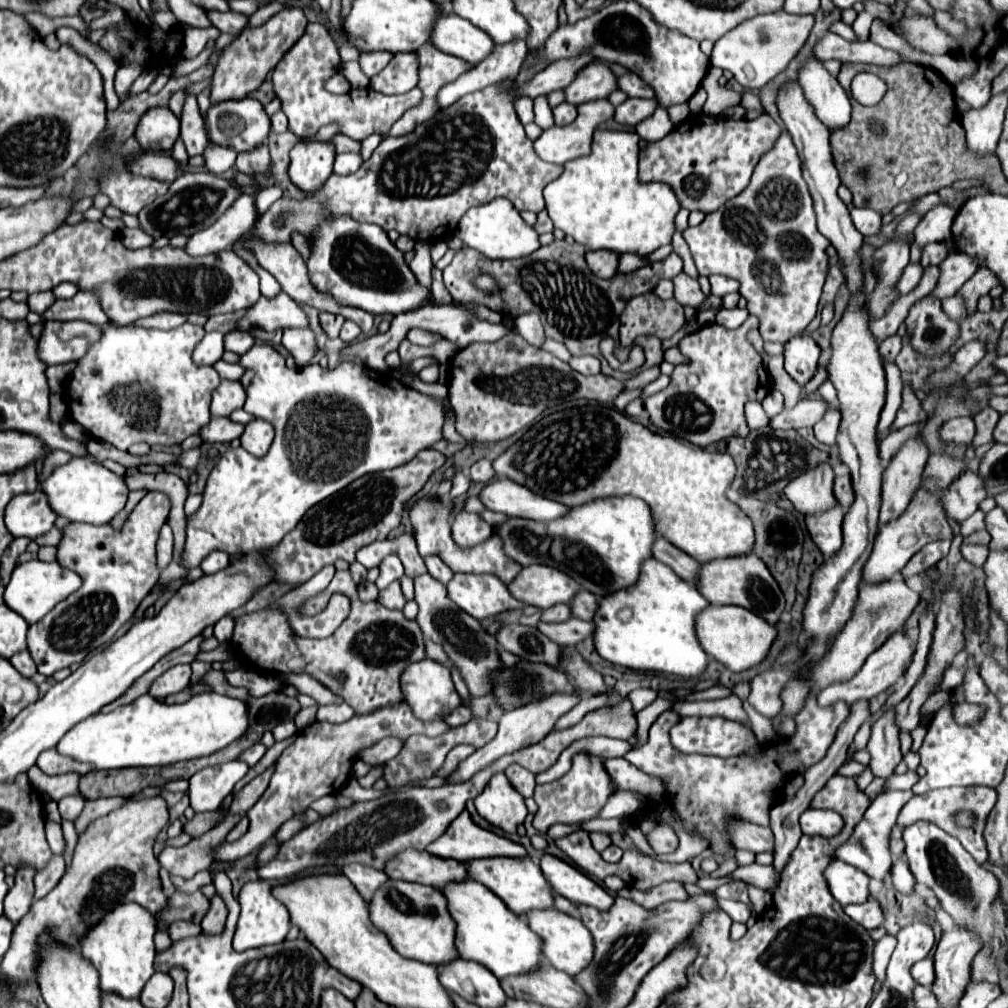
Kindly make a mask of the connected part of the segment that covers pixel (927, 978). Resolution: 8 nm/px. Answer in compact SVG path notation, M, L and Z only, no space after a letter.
M930 957L918 961L916 965L912 965L912 977L918 985L924 985L924 987L930 987L934 983L934 963Z

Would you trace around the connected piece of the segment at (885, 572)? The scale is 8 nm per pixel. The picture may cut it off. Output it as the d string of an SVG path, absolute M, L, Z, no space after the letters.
M918 489L916 495L912 497L906 513L888 523L888 525L880 525L880 531L876 535L874 547L872 547L872 555L864 565L864 581L868 583L878 583L878 581L886 581L892 579L895 575L899 574L910 561L910 557L914 553L918 553L926 543L936 541L936 539L952 539L952 529L946 521L944 509L940 507L936 495L928 493L926 489Z

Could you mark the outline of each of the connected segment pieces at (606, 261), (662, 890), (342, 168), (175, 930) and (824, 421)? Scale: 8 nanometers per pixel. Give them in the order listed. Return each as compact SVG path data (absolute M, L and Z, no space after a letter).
M588 251L586 263L594 275L608 279L608 277L616 275L618 253L614 253L614 251Z
M668 881L668 883L662 883L658 887L652 887L648 891L636 891L636 889L622 889L618 891L620 897L628 897L628 899L634 899L636 903L652 909L660 903L666 903L666 901L672 901L672 899L688 899L688 893L686 889L676 883L676 881Z
M342 153L342 155L336 155L334 173L348 175L348 173L354 173L360 165L362 165L362 159L358 153Z
M178 921L178 923L172 923L172 925L170 925L168 935L172 937L172 941L180 941L180 939L188 939L188 937L198 935L200 931L202 931L202 929L200 929L200 925L196 925L196 923Z
M828 403L828 409L826 409L824 417L816 423L816 429L814 429L816 439L834 447L838 425L840 425L840 409L838 409L836 403Z

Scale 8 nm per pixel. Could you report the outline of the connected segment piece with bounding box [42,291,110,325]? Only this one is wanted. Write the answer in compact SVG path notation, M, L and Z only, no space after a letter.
M78 291L68 301L54 301L52 307L42 315L44 319L56 319L56 321L88 321L94 325L106 325L110 319L104 315L104 309L100 307L100 299L94 291Z

